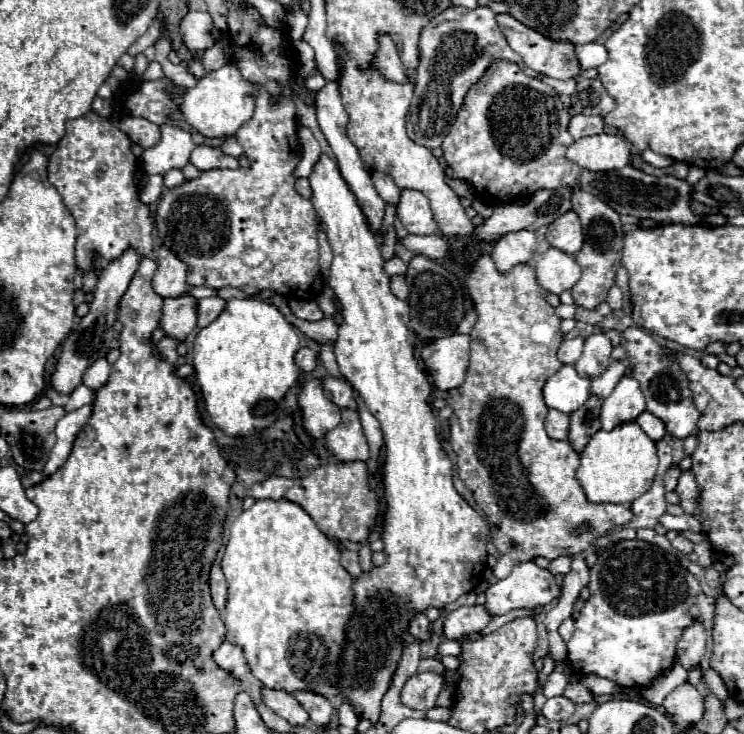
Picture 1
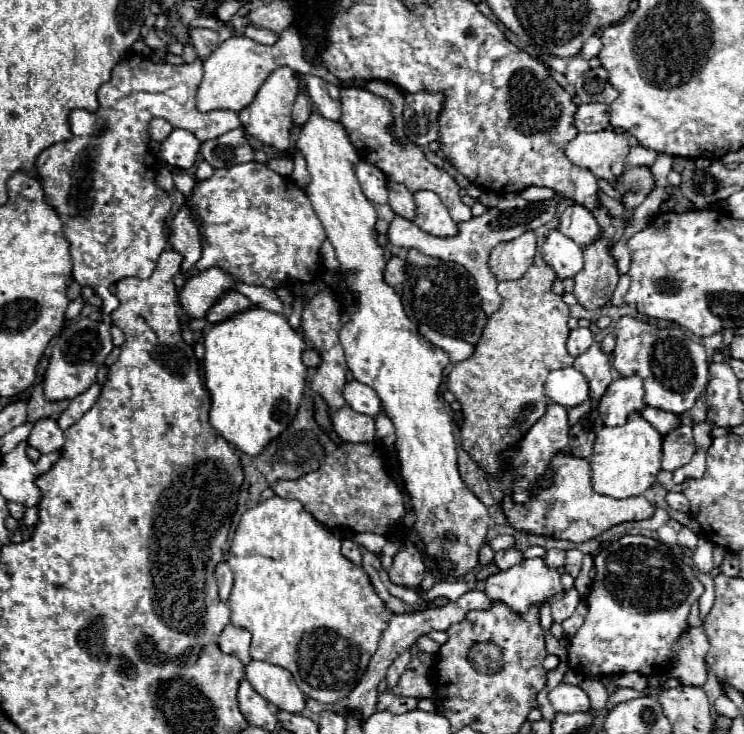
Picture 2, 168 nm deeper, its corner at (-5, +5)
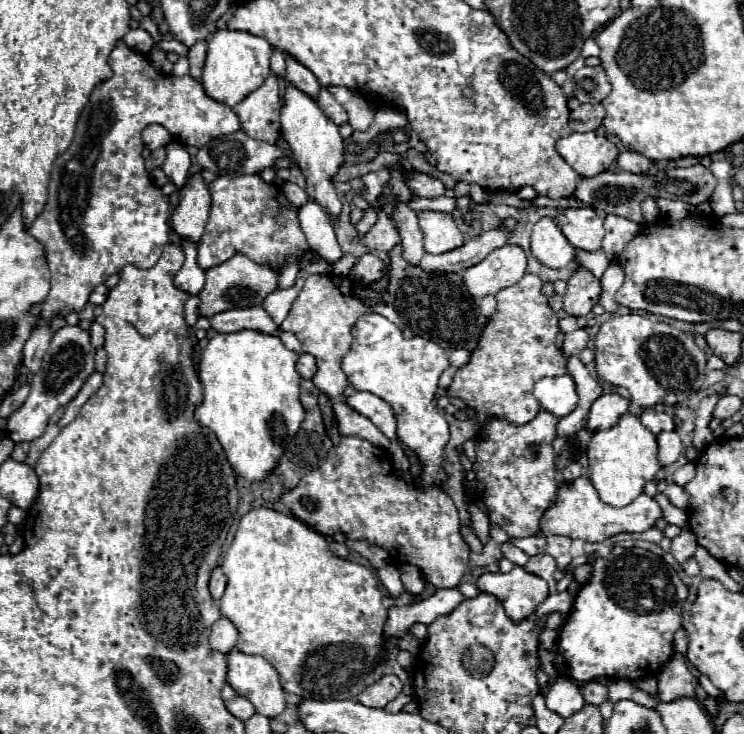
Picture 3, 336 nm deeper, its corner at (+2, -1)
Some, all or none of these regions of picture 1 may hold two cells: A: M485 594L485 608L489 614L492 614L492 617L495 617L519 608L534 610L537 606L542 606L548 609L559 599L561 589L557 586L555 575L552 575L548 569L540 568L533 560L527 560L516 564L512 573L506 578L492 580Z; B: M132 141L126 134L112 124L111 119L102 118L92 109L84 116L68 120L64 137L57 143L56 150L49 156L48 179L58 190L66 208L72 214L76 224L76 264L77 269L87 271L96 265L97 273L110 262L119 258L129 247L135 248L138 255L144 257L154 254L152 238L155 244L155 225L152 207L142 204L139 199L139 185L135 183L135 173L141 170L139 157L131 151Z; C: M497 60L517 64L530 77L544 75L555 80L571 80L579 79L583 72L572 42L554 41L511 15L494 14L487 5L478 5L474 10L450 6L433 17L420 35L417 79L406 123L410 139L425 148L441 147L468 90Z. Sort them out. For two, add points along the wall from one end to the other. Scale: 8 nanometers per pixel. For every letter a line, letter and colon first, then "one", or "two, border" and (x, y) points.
A: one
B: one
C: two, border (497, 15), (495, 18), (497, 26), (508, 45), (536, 75)

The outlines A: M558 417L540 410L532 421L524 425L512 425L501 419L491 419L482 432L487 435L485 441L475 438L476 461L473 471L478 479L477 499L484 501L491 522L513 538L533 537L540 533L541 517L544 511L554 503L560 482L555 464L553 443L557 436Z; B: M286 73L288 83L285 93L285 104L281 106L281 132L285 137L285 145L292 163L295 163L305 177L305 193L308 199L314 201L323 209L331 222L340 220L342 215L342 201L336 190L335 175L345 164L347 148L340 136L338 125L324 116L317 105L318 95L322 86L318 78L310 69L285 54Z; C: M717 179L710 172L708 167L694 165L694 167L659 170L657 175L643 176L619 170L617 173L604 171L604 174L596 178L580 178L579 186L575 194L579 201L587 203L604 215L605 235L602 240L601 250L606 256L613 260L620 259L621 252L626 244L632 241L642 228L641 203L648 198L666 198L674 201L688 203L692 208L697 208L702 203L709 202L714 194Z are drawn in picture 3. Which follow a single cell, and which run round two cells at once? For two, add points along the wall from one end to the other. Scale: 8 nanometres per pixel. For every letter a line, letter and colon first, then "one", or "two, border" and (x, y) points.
A: one
B: two, border (288, 84), (299, 88), (316, 100)
C: two, border (604, 215), (606, 213), (613, 213), (641, 224)

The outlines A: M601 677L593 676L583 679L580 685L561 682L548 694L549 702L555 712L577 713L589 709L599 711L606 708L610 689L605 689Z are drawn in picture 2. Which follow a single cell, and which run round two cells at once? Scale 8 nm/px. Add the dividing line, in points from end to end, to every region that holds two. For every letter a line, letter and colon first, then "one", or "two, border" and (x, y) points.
A: two, border (580, 685), (580, 688), (588, 697), (591, 708)

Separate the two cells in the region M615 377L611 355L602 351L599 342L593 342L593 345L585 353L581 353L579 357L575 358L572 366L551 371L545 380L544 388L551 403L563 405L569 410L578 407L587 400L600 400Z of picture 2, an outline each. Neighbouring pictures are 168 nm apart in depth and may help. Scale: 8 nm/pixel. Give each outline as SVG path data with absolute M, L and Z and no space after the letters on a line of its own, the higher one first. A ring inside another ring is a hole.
M593 342L593 345L585 353L576 357L572 366L586 377L587 384L589 384L590 400L600 400L616 377L612 368L611 355L602 351L599 342Z
M573 366L551 371L545 380L544 388L551 403L563 405L567 410L590 400L587 379Z

